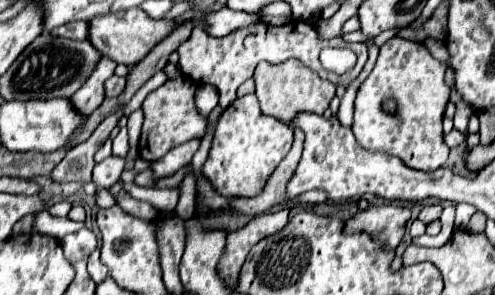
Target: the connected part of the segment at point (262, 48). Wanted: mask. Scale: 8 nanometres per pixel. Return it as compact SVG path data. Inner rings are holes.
M289 21L287 25L283 27L273 27L273 25L267 25L267 23L253 23L249 27L243 27L243 29L237 29L233 33L229 33L227 37L211 37L209 33L201 31L199 27L193 29L193 35L189 41L185 41L179 49L179 69L183 75L187 75L189 79L193 79L195 83L209 83L217 89L219 93L219 107L227 107L231 101L237 99L237 89L243 81L247 81L249 77L253 77L255 73L255 67L261 63L261 61L267 61L267 63L283 63L287 59L299 59L301 63L305 63L307 67L311 67L315 73L319 73L319 77L335 83L335 85L349 85L357 75L359 71L363 69L365 61L367 61L367 45L365 43L347 43L343 41L341 37L335 37L335 39L321 39L315 31L315 27L309 23L309 21ZM323 47L347 47L351 51L355 51L357 55L357 63L351 71L343 73L341 77L323 69L321 63L319 63L319 51Z

